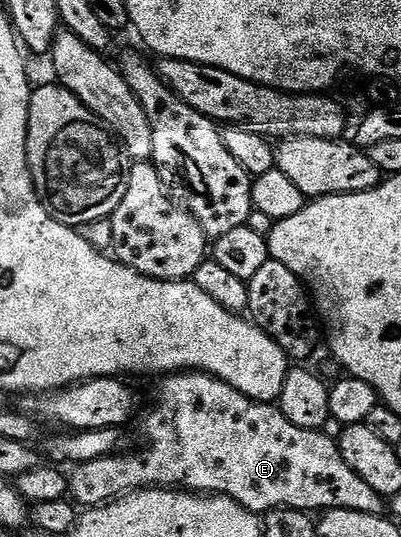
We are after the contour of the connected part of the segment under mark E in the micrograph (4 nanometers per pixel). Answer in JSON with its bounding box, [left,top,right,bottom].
[69,372,383,516]

